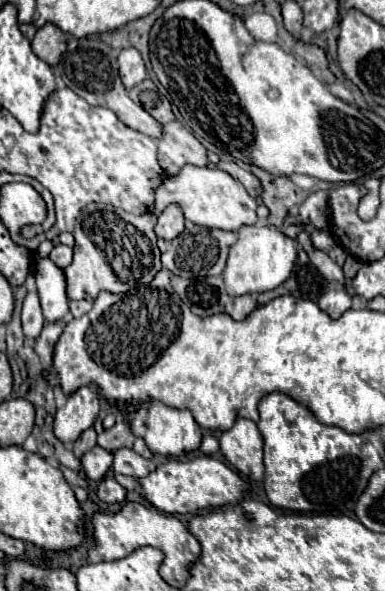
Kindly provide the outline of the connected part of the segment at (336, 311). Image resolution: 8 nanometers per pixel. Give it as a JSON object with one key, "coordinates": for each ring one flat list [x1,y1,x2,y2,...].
{"coordinates":[[328,290,328,292,320,298,318,306,320,306,330,318,340,318,346,310,352,308,352,298,350,298,344,290,342,290,342,292]]}

